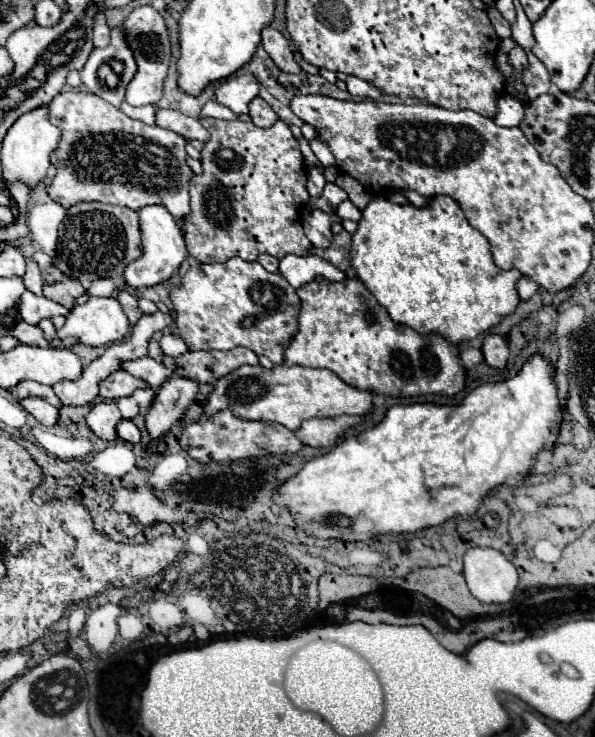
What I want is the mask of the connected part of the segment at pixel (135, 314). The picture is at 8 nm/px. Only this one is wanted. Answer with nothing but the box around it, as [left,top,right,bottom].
[117,290,141,326]

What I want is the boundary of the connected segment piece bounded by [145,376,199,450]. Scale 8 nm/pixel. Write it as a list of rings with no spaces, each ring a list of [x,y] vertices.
[[[171,376],[159,390],[145,416],[145,426],[149,432],[149,448],[155,450],[159,440],[181,420],[185,408],[193,402],[197,394],[197,382],[181,376]]]

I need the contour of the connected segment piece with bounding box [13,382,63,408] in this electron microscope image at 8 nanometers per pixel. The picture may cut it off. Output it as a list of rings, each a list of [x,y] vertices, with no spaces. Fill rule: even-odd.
[[[27,382],[27,384],[19,384],[19,388],[15,388],[13,392],[19,400],[23,398],[43,398],[47,400],[49,404],[53,404],[55,408],[63,408],[61,400],[57,398],[57,394],[53,392],[51,386],[45,386],[45,384],[39,384],[39,382]]]

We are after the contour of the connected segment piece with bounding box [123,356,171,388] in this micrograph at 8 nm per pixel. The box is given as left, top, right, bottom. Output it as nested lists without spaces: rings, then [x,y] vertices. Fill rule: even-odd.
[[[143,356],[139,360],[133,360],[131,364],[123,364],[123,370],[145,380],[151,388],[159,388],[171,376],[171,370],[165,368],[165,364],[155,362],[151,356]]]

